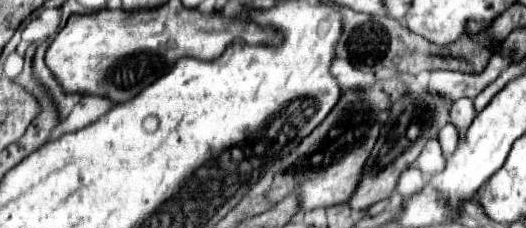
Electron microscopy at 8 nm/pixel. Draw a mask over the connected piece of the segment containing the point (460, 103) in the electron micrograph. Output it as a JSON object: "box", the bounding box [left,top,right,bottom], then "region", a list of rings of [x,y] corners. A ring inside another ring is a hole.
{"box":[451,98,475,142],"region":[[[461,98],[453,102],[451,108],[451,124],[457,128],[459,132],[459,142],[465,142],[465,132],[471,126],[475,118],[475,108],[473,108],[473,100],[469,98]]]}

